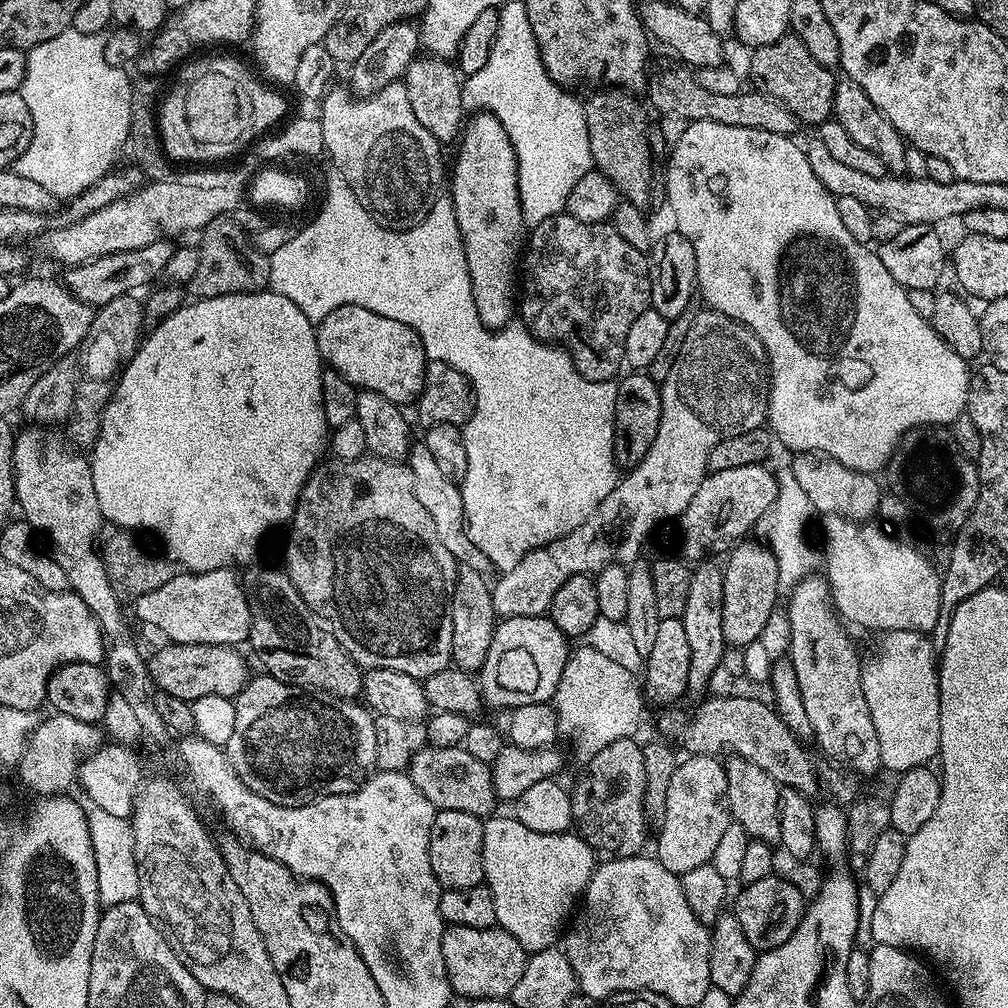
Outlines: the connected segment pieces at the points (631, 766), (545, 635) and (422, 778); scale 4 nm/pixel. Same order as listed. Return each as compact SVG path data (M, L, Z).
M635 739L610 742L606 750L598 750L592 760L583 765L584 773L570 788L572 822L575 831L604 860L639 856L645 851L644 839L649 825L644 814L644 783L646 762L644 749Z
M510 616L501 619L492 635L486 661L478 669L478 687L483 703L494 710L511 710L551 701L570 655L568 644L568 637L558 630L551 617Z
M426 746L414 754L406 769L410 782L422 790L422 798L439 811L462 810L462 814L474 814L487 818L497 811L498 801L492 788L492 770L487 760L474 758L467 747L434 748Z

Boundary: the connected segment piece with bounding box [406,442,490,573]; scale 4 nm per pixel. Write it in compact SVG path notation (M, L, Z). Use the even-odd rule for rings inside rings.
M422 442L413 443L409 447L406 463L414 478L414 494L418 494L418 502L422 502L426 514L430 514L430 522L434 522L434 530L438 534L442 546L446 546L446 550L450 550L457 565L487 573L490 565L486 554L482 554L482 550L478 550L478 546L474 546L468 536L459 483L446 478L446 474L442 474L442 470L434 463L430 450L426 450L426 446Z

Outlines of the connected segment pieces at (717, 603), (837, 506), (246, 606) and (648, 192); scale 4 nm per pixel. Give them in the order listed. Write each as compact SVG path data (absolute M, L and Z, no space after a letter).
M700 562L692 568L690 598L686 598L686 610L682 617L686 626L686 639L690 645L690 678L688 692L703 697L708 692L710 674L718 670L724 662L724 650L729 647L722 634L722 586L724 570L719 563Z
M796 454L791 459L790 470L817 513L861 522L871 521L879 513L882 489L873 473L856 472L842 462L831 458L817 458L812 454Z
M215 568L209 572L181 571L170 578L166 586L142 594L134 602L136 616L144 624L157 628L164 635L165 641L173 644L227 644L240 646L248 640L252 629L252 606L250 597L239 575L235 576L232 568Z
M604 88L593 91L591 95L589 100L583 101L583 105L595 171L606 174L606 178L614 182L623 199L629 200L634 206L647 209L653 203L654 153L648 144L650 121L648 122L648 116L644 113L645 105L640 105L633 93L625 92L622 88Z

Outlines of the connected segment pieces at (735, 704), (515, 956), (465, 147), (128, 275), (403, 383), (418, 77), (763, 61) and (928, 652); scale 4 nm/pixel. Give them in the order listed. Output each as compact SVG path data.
M709 695L697 703L701 704L689 716L684 712L679 712L679 707L669 707L667 710L661 711L664 713L660 716L660 728L669 736L669 738L667 737L669 741L677 740L685 748L685 753L720 758L723 757L723 752L732 752L728 754L741 760L754 762L754 766L762 766L762 770L766 770L766 774L770 774L770 778L774 778L781 786L793 788L807 796L814 795L818 786L816 760L813 754L802 746L801 737L789 730L786 722L782 722L780 713L771 703L763 704L762 701L755 700L752 696L740 695Z
M448 926L442 938L442 958L446 966L448 981L457 997L474 1000L503 1000L511 997L518 978L526 966L529 953L499 926L495 928L471 928L470 926Z
M480 110L473 116L459 141L460 154L450 174L450 199L466 250L474 306L485 328L499 330L513 323L518 312L518 265L526 244L526 225L518 194L514 146L502 122L492 113Z
M165 238L154 241L150 246L142 246L138 250L106 254L85 264L69 267L62 280L68 291L74 294L74 298L78 298L83 304L99 306L106 302L114 302L114 298L119 296L139 293L139 288L147 289L153 283L151 280L163 273L166 262L170 262L173 247L173 241Z
M338 306L320 323L315 325L316 341L320 351L320 359L327 367L333 368L346 378L358 390L377 392L390 402L401 406L411 405L420 399L420 391L424 385L424 366L426 357L424 347L418 334L410 326L398 322L394 318L382 318L382 314L374 314L374 310L366 310L366 306Z
M417 55L405 70L402 82L406 86L406 95L410 98L410 107L414 110L418 123L425 130L430 130L430 134L434 134L438 141L447 142L452 139L455 141L461 135L466 122L466 109L462 102L464 85L455 63L448 58Z
M791 34L783 36L778 38L778 42L755 49L751 55L748 72L752 76L753 87L782 102L782 106L786 106L801 125L819 126L832 116L837 77L832 77L835 76L833 69L822 66L822 62L811 56L799 38Z
M885 632L879 637L880 645L872 657L863 661L860 677L862 694L870 706L870 718L874 718L874 730L878 730L880 763L893 774L911 768L931 765L940 754L940 681L938 679L938 654L932 649L931 639L922 632Z

